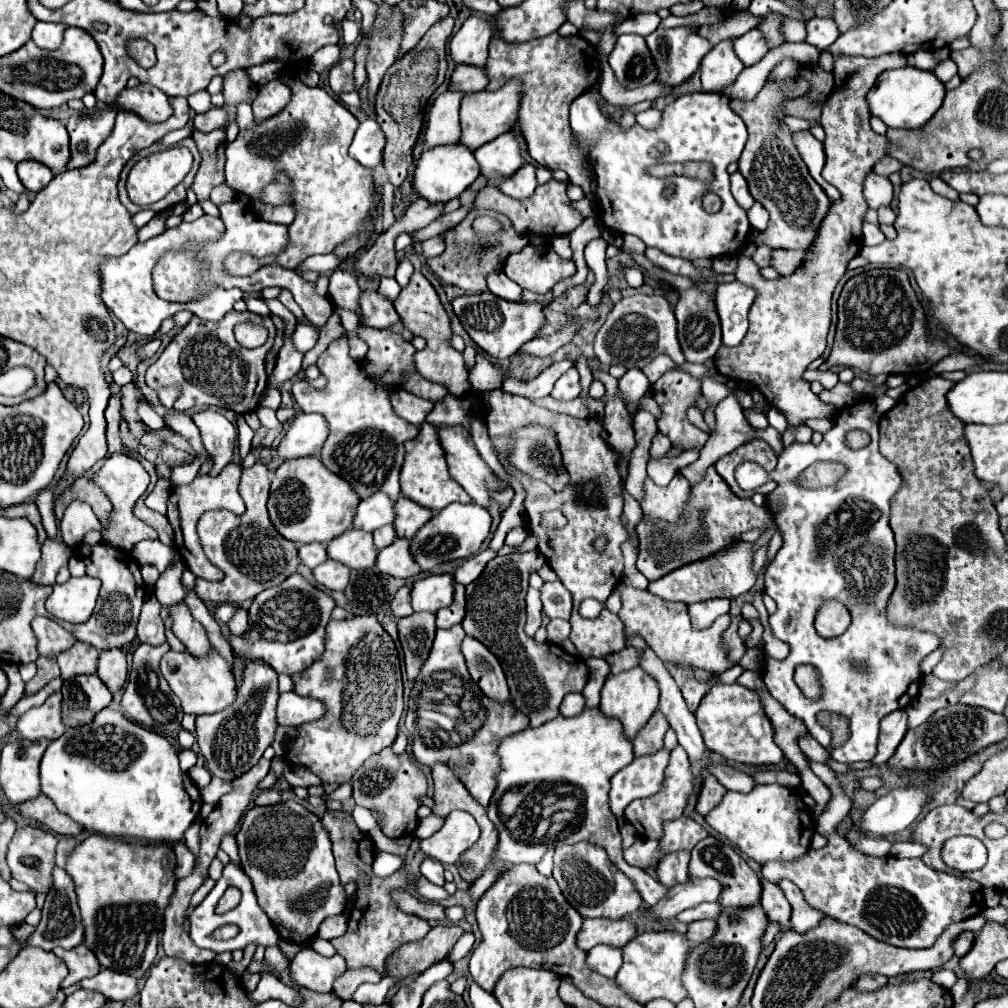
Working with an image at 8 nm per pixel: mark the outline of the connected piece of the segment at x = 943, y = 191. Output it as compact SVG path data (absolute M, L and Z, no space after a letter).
M940 177L932 178L929 183L930 186L932 186L932 190L936 190L936 194L946 196L946 198L950 198L950 200L958 200L958 192L952 190Z

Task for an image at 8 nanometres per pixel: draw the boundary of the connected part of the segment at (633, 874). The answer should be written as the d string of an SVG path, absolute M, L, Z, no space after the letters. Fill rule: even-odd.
M588 708L574 718L558 716L538 728L528 728L504 738L496 754L500 754L500 774L496 774L496 790L488 806L488 818L500 832L498 852L494 854L496 862L538 864L544 852L554 850L560 842L588 842L606 850L610 862L632 880L648 906L654 906L668 892L644 868L630 866L622 858L622 838L616 816L608 806L608 792L610 778L634 760L634 750L616 718L606 718L600 710ZM526 784L532 784L532 792L520 804L518 814L502 820L498 812L502 794Z

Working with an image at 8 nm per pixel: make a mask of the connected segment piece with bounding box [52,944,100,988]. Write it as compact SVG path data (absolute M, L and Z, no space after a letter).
M84 944L74 946L72 950L64 950L64 948L56 948L52 950L60 960L66 962L68 966L68 976L62 980L60 988L66 988L70 984L76 984L84 978L96 976L100 970L100 964L96 960L96 956L92 954L92 950L88 950Z

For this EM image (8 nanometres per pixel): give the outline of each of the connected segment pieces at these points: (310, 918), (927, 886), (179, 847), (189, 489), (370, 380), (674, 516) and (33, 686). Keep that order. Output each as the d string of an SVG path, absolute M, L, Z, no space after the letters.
M294 800L274 806L250 808L236 834L244 872L254 884L260 908L268 914L282 938L310 942L326 916L342 914L346 892L338 882L332 862L332 846L320 818Z
M810 762L812 772L832 790L832 800L826 812L816 820L818 832L828 838L828 844L820 850L808 850L804 858L796 862L766 862L762 876L770 882L780 878L792 880L804 894L804 900L826 916L852 924L872 938L900 946L900 948L930 948L948 924L972 918L984 910L982 886L966 876L952 876L928 868L920 858L888 858L866 856L852 850L846 838L836 834L836 824L842 814L850 812L850 798L834 782L834 772L826 764Z
M178 842L178 844L174 846L174 854L176 854L174 876L180 880L180 878L192 874L192 868L194 868L194 856L192 856L192 852L190 852L182 842Z
M233 462L224 467L222 474L216 478L210 476L196 476L192 484L186 486L174 486L174 492L168 500L168 520L174 528L174 544L176 550L180 552L182 560L186 562L188 570L192 570L198 578L204 580L222 580L224 572L220 568L216 568L202 550L200 538L196 534L196 522L200 518L200 514L204 514L206 510L220 510L220 508L228 508L234 514L242 514L244 512L244 502L238 496L238 486L240 486L240 478L242 475L242 466L236 465Z
M362 318L358 324L358 336L368 344L368 354L362 362L352 360L349 354L349 345L346 336L342 336L341 344L330 344L324 354L318 358L318 368L320 372L328 378L326 388L316 390L312 388L308 382L304 380L296 380L292 386L292 394L294 400L298 402L298 406L302 408L302 412L310 414L310 412L318 412L326 418L330 434L322 446L322 462L328 470L332 470L334 474L338 474L340 478L344 478L360 498L368 498L372 496L376 490L382 490L384 494L388 494L388 498L392 498L394 502L400 496L400 482L398 482L398 474L404 462L404 442L416 438L418 428L406 420L402 420L400 416L394 414L392 404L390 404L390 392L392 386L400 386L420 398L438 402L440 398L444 398L444 394L448 394L448 390L440 384L428 382L424 380L416 368L414 368L414 346L410 342L406 342L400 334L394 334L392 330L376 330L370 326L364 326Z
M676 474L668 486L656 486L650 478L644 480L644 500L642 510L650 518L662 518L678 524L684 516L684 506L688 502L688 480Z
M38 658L38 660L36 660L36 666L38 666L38 674L36 674L30 682L26 682L26 692L28 692L28 694L42 690L52 678L60 676L58 664L56 664L56 660L52 660L52 658Z

